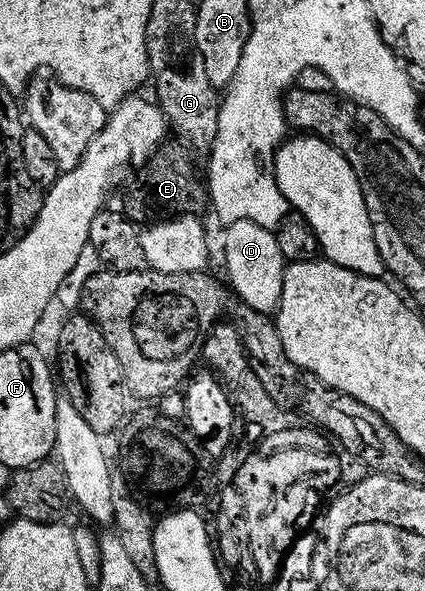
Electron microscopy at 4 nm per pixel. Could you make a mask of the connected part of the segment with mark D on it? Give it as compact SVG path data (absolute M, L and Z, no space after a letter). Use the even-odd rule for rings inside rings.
M246 219L228 224L224 231L225 267L229 270L227 283L233 294L251 309L276 312L283 289L283 273L287 266L287 260L279 253L276 234L270 228L255 225L255 221Z

